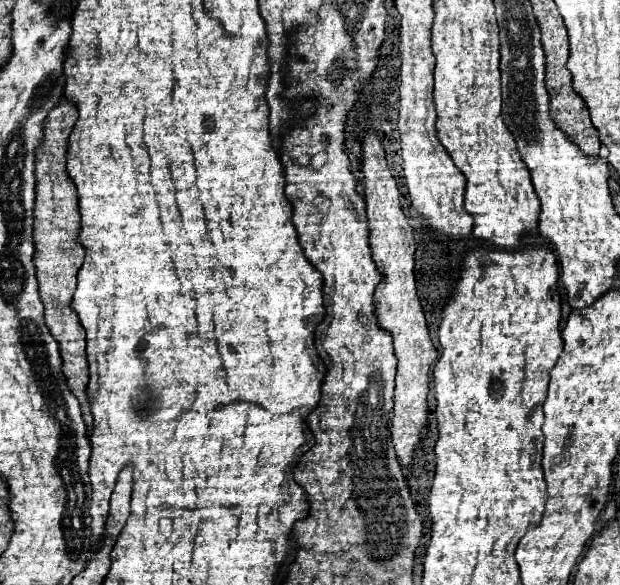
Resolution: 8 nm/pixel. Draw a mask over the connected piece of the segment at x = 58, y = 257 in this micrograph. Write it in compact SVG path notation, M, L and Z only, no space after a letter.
M66 98L60 100L56 108L50 110L50 116L46 118L44 128L44 142L42 148L38 148L36 156L36 212L34 212L34 264L36 264L36 276L40 284L40 296L46 306L44 318L46 324L54 336L54 340L60 344L62 354L62 368L68 378L70 390L74 390L76 398L80 400L84 422L90 432L90 406L86 396L86 384L88 384L88 362L86 362L86 336L84 328L76 316L76 312L70 308L72 294L76 290L76 274L84 262L84 248L76 242L80 232L80 212L78 212L78 198L76 198L76 186L70 180L66 172L66 154L68 154L68 136L76 124L78 112L72 102L66 102Z

